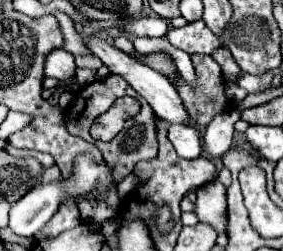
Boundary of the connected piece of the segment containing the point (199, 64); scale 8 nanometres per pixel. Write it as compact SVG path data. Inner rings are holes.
M191 55L191 57L199 87L193 89L183 81L179 87L179 95L190 120L196 125L209 125L213 115L225 111L227 107L227 97L223 93L223 73L209 55Z

